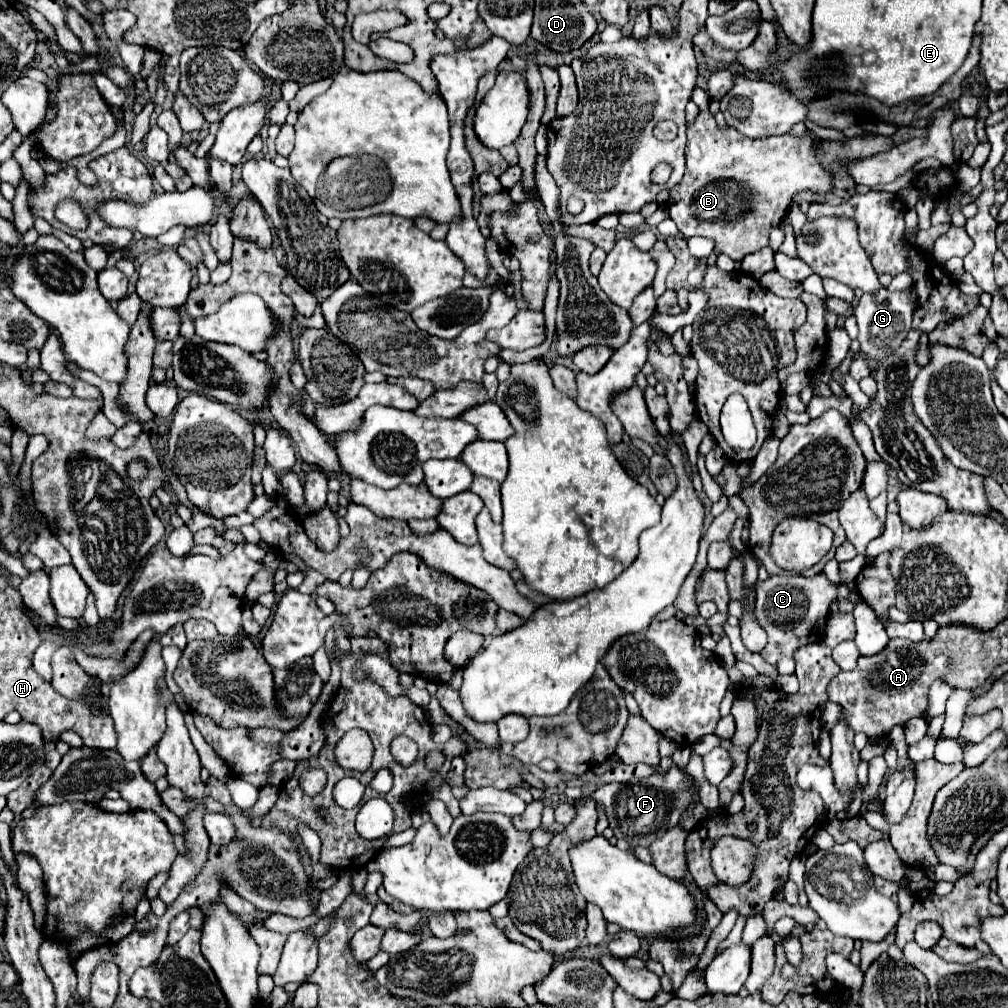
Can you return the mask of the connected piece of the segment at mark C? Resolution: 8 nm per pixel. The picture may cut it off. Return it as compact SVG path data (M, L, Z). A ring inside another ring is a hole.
M794 572L770 576L764 582L756 582L754 618L766 630L768 642L762 650L762 658L775 664L782 656L792 656L800 646L816 642L824 634L824 626L830 614L830 606L836 600L836 584L824 574L804 578Z

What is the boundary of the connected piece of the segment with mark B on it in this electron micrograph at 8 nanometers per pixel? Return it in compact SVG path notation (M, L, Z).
M696 88L692 102L702 110L694 122L686 124L688 144L686 144L686 174L680 184L672 188L672 198L668 200L668 214L672 212L672 220L676 222L682 236L704 236L716 242L716 252L726 252L730 258L740 262L746 254L768 246L768 234L774 226L778 226L792 198L802 190L812 192L828 192L830 190L830 174L818 164L812 148L812 134L808 132L804 138L794 138L790 134L768 136L768 138L736 138L740 134L732 126L718 126L714 116L708 112L710 96L706 90Z

